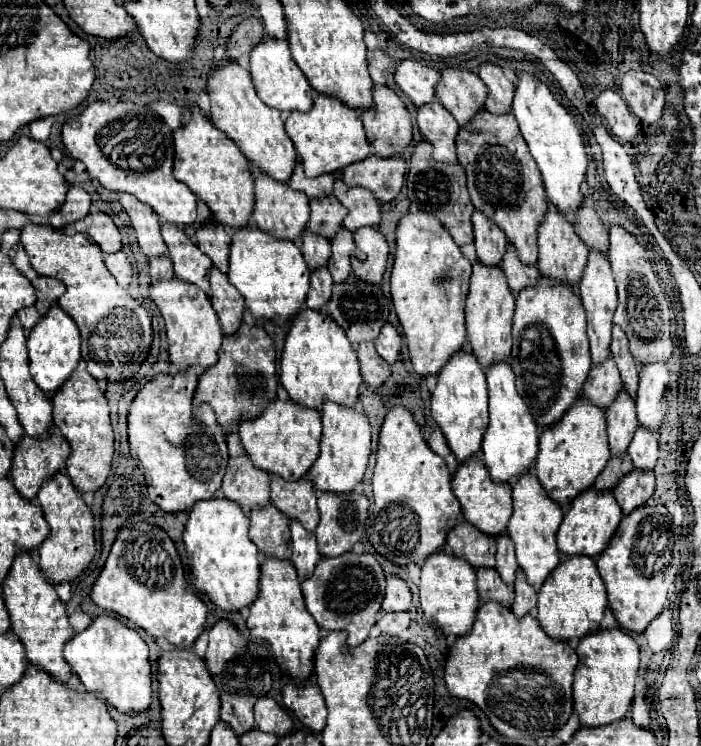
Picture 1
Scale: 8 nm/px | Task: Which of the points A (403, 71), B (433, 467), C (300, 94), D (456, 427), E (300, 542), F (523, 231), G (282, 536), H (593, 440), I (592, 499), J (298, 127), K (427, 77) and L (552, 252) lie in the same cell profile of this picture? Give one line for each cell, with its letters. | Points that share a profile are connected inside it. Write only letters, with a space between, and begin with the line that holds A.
A K
B
C
D
E
F
G
H
I
J
L

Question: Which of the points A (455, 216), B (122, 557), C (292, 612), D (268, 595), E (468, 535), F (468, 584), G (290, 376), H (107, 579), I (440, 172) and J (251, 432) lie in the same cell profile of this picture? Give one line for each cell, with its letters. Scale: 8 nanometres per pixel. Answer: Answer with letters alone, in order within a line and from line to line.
A I
B H
C D
E
F
G
J

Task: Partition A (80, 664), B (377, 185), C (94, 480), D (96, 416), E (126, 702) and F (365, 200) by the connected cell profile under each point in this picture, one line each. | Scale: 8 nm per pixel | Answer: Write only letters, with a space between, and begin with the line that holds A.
A E
B
C D
F

